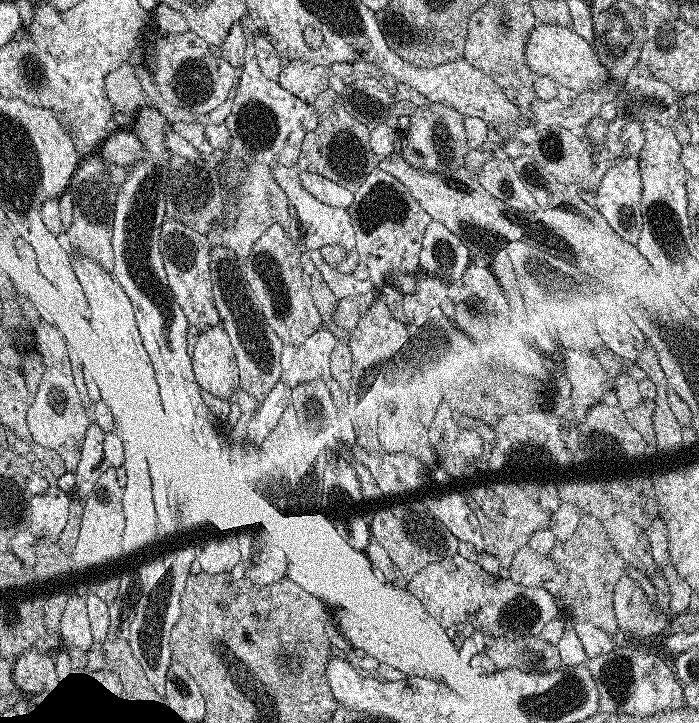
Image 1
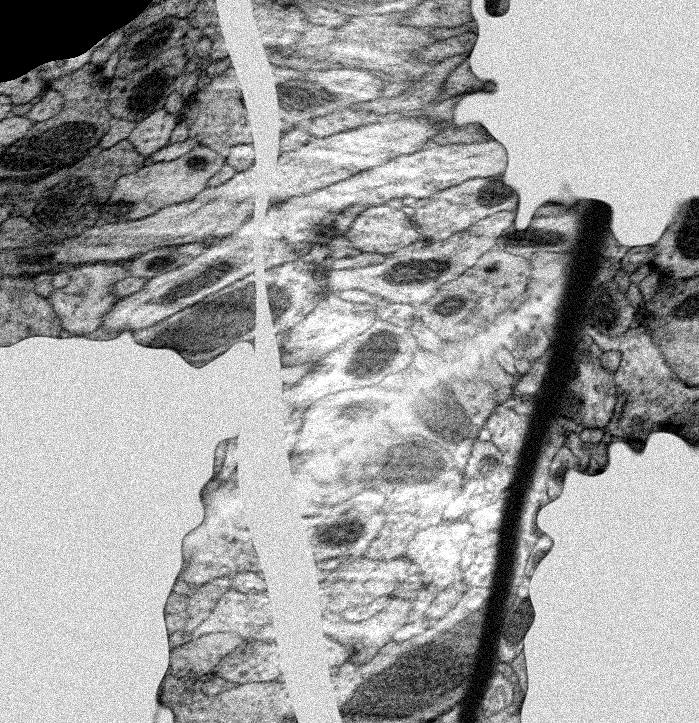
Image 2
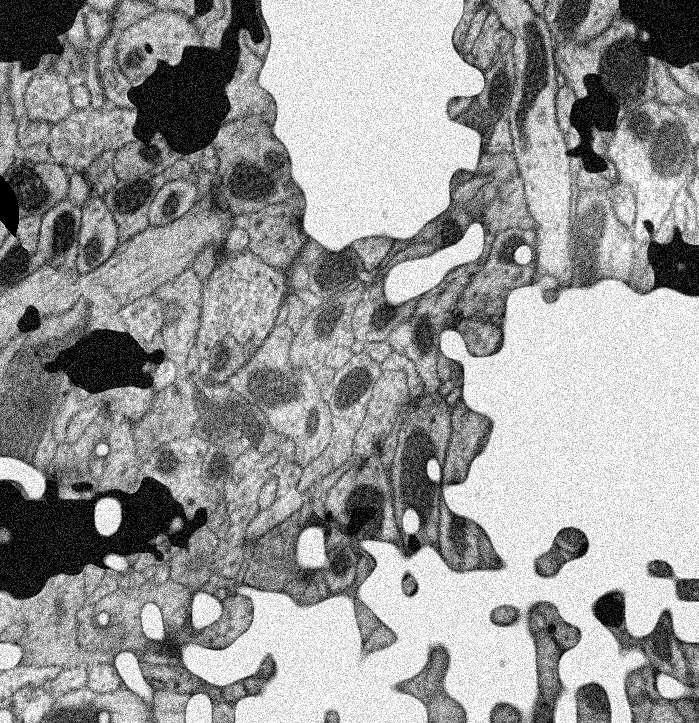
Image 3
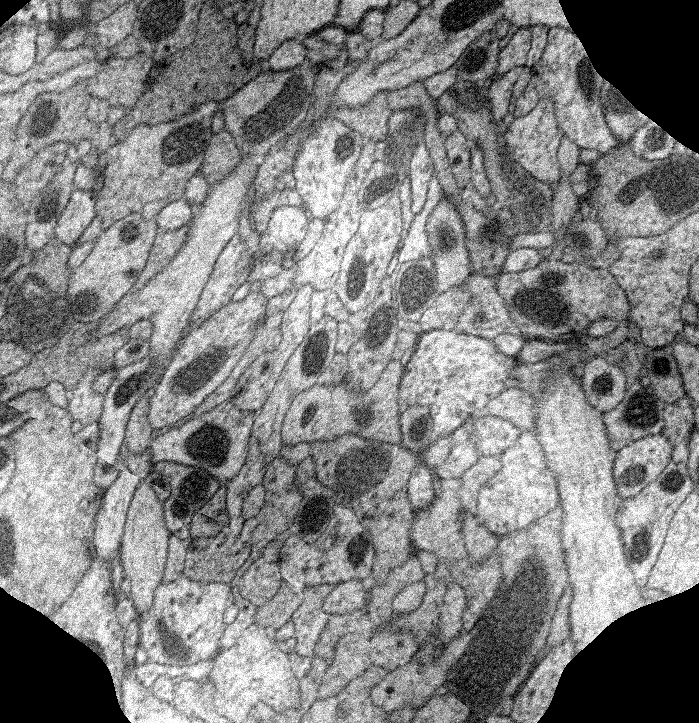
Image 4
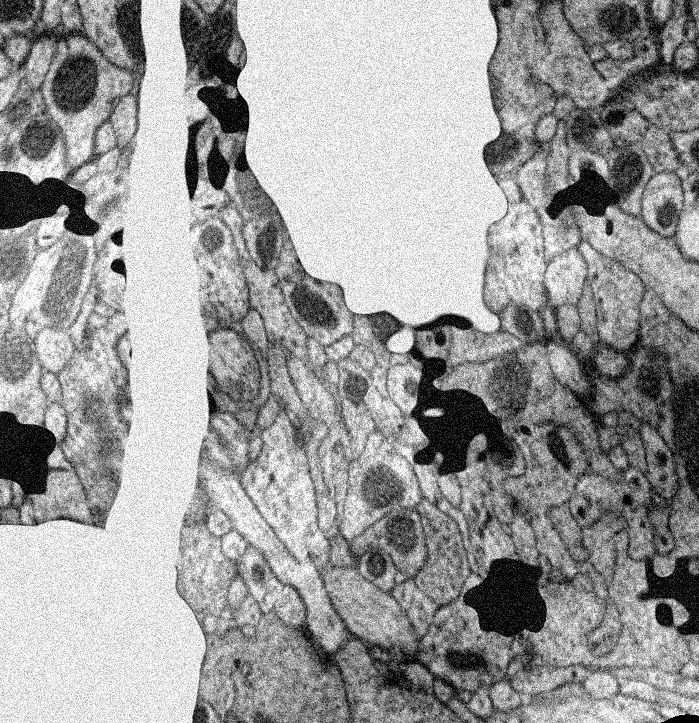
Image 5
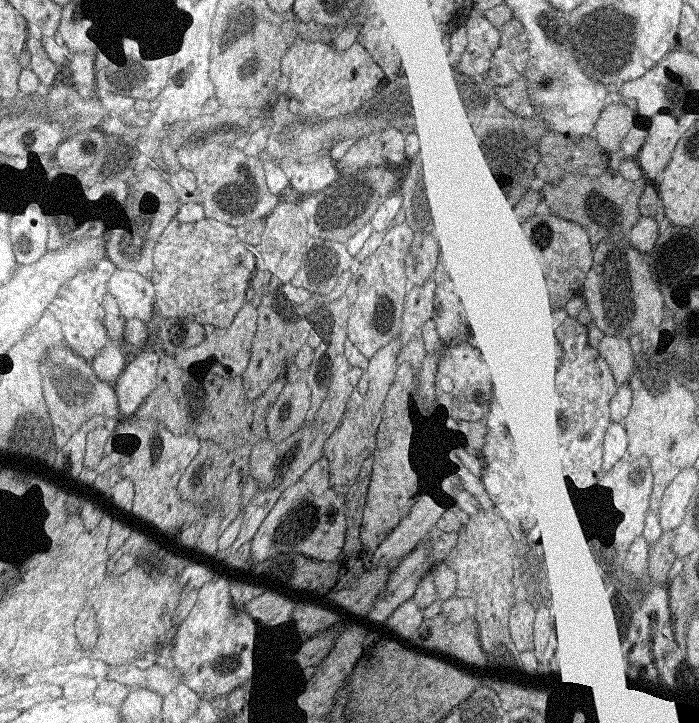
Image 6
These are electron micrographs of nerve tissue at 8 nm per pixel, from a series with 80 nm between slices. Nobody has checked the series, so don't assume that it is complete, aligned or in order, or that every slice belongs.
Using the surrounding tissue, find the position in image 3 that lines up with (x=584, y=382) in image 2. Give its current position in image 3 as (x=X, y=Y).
(x=263, y=147)

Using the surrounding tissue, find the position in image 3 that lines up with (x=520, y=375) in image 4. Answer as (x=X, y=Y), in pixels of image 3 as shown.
(x=204, y=253)

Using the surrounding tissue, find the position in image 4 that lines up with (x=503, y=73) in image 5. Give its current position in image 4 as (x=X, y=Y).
(x=639, y=260)

